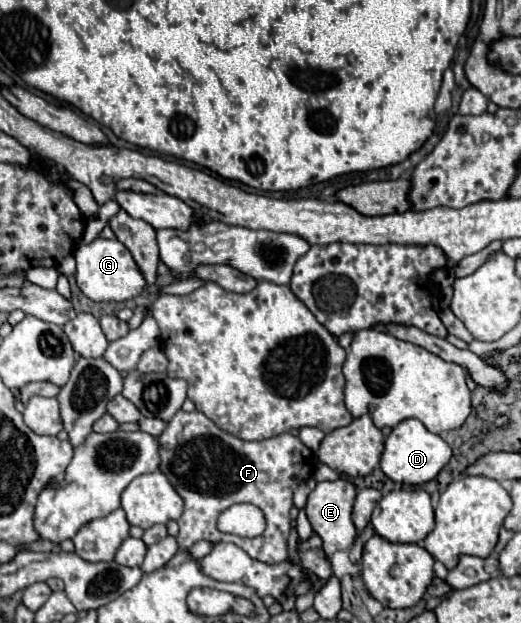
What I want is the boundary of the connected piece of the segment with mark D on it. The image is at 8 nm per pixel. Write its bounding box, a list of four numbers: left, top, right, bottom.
[381,419,451,487]

